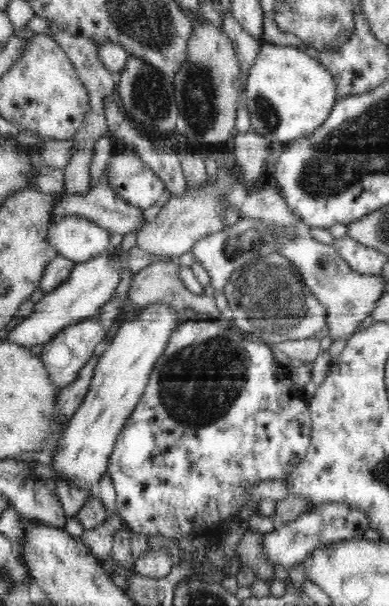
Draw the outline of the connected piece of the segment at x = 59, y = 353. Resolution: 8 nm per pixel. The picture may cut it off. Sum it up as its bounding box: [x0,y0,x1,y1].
[41,315,109,389]

